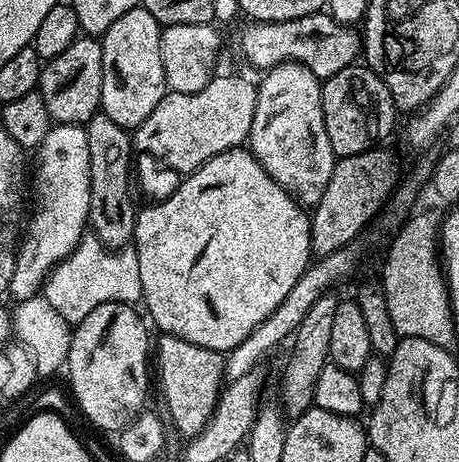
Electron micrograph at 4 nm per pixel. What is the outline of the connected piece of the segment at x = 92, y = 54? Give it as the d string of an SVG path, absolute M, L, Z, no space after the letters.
M80 36L61 52L61 56L46 59L39 77L38 92L45 100L52 123L85 124L100 109L103 79L103 44L98 37Z

